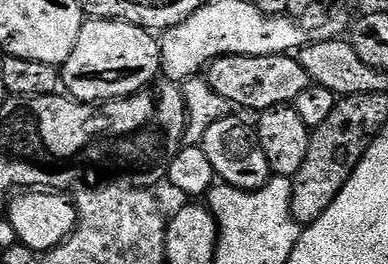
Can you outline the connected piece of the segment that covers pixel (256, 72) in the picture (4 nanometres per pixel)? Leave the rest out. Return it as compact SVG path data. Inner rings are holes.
M294 54L285 55L226 55L212 61L205 71L205 80L217 94L231 103L232 108L244 107L247 111L262 113L270 107L294 104L305 89L313 86L309 73Z

